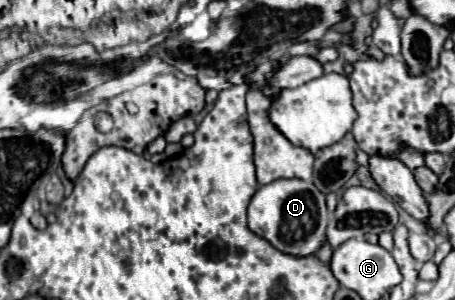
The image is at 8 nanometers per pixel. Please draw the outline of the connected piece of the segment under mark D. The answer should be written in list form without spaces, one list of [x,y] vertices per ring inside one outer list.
[[[282,178],[260,186],[248,206],[248,228],[260,238],[268,240],[276,250],[294,258],[318,254],[318,250],[326,244],[326,224],[328,210],[324,194],[312,182],[298,178]]]

